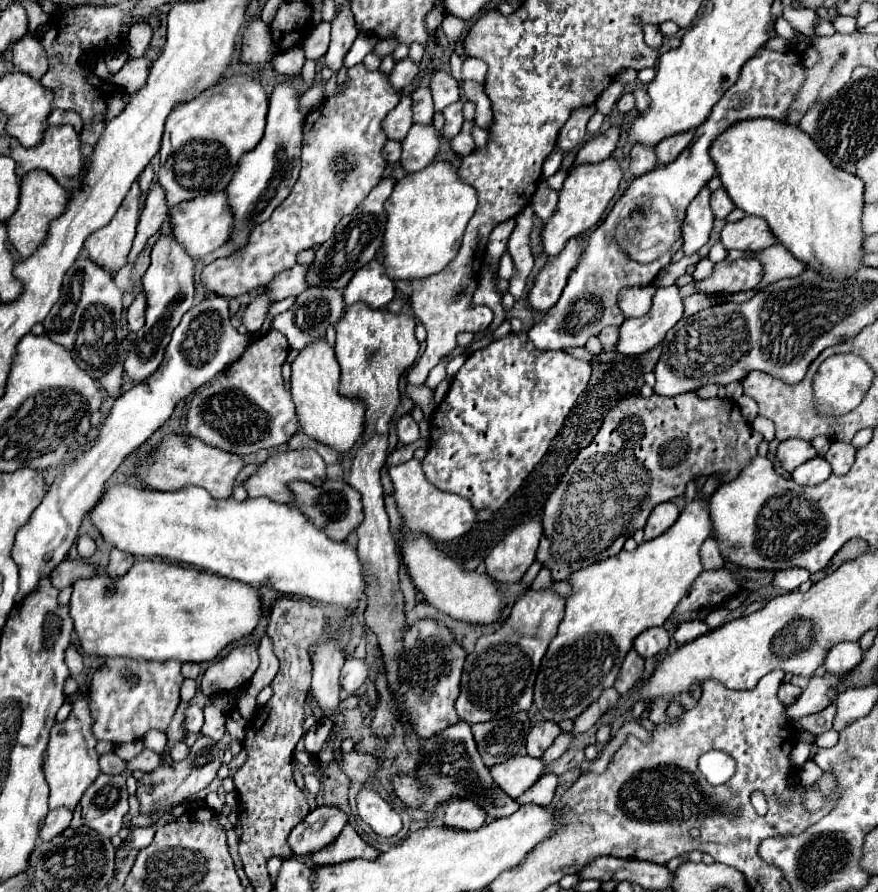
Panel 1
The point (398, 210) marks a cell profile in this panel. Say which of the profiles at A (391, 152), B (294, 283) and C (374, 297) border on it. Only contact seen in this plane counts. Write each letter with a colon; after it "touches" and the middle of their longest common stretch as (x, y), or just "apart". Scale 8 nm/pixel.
A: apart
B: apart
C: touches (386, 273)

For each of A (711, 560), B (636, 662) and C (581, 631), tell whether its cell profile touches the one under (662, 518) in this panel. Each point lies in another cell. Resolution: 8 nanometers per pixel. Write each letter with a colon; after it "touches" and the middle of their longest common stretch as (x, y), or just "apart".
A: apart
B: apart
C: touches (665, 530)

